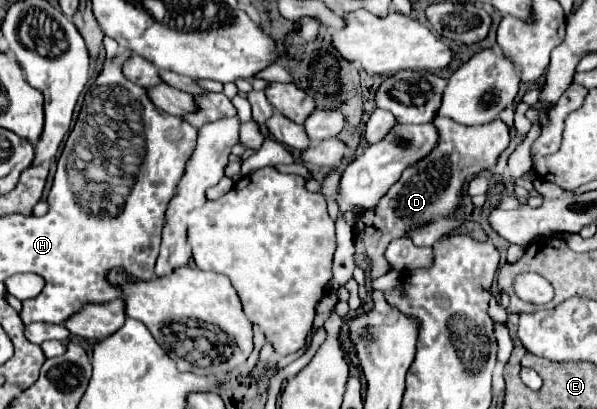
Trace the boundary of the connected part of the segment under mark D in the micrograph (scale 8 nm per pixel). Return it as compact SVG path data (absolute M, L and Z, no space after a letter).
M437 116L433 120L439 140L437 146L419 162L405 168L401 178L389 192L373 206L355 218L355 250L363 250L363 268L369 276L383 276L391 270L383 252L395 238L409 238L413 228L425 226L441 216L451 216L461 206L461 192L465 184L497 164L503 150L509 146L509 128L497 118L491 124L467 128L453 120Z

